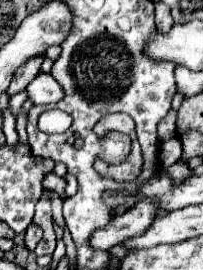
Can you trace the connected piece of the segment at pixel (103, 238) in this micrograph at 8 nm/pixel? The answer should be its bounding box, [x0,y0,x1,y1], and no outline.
[91,198,157,250]

